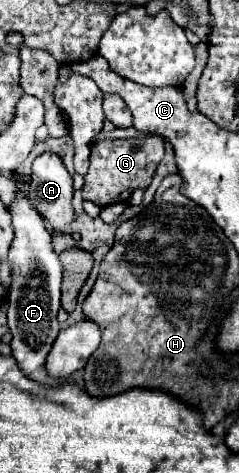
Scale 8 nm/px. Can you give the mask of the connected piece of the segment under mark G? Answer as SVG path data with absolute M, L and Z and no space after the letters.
M135 137L135 139L103 139L97 141L91 147L91 163L89 171L85 173L85 185L83 185L83 199L95 201L99 207L107 207L113 203L129 201L135 189L147 187L151 183L151 177L163 159L165 147L163 139L153 137Z

